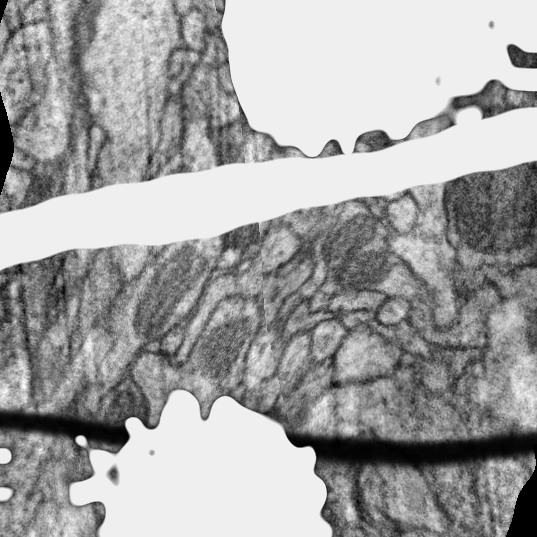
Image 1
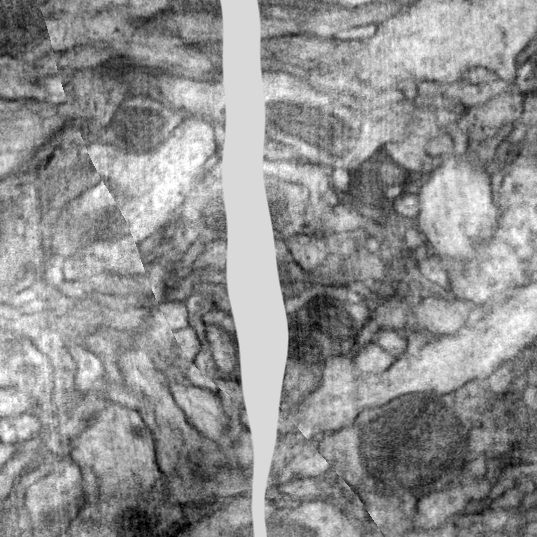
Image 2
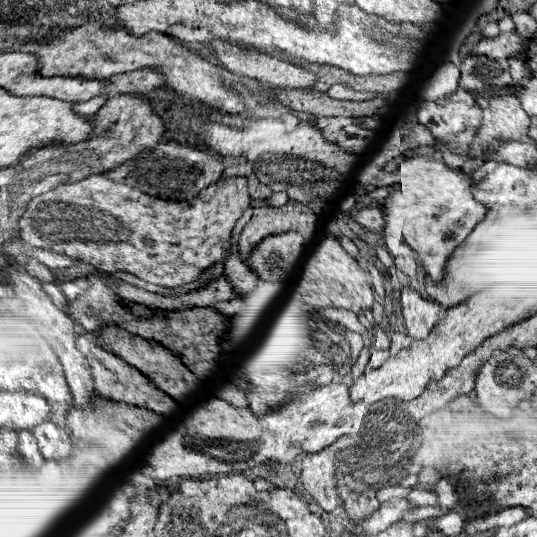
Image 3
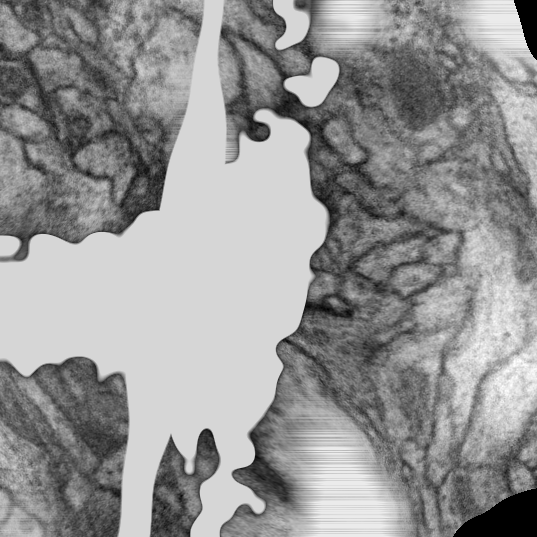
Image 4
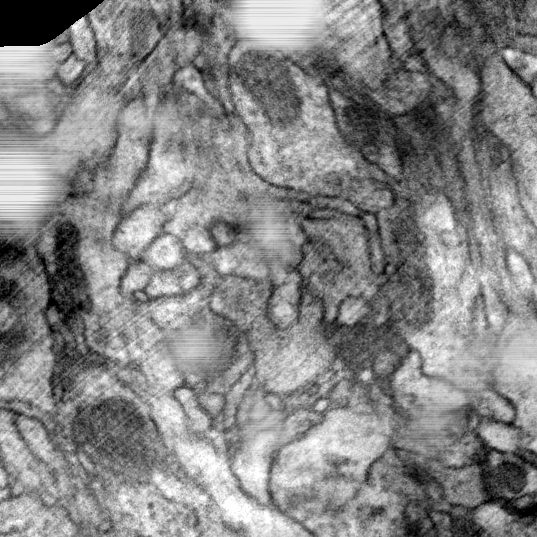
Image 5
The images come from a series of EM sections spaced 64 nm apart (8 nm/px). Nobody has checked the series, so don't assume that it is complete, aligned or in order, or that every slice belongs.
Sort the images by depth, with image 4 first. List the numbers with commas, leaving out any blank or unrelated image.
4, 5, 3, 2, 1

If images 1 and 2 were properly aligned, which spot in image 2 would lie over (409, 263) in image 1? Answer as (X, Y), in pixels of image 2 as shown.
(320, 386)

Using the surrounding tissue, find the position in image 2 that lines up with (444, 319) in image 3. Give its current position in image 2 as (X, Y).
(491, 314)

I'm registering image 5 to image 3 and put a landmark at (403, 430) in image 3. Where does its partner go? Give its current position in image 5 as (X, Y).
(138, 464)

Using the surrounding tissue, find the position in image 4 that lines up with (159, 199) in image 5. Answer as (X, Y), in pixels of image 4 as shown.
(424, 328)

